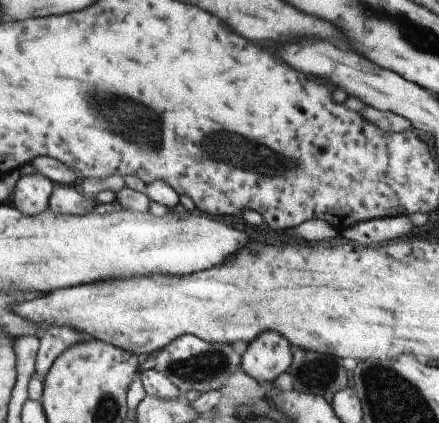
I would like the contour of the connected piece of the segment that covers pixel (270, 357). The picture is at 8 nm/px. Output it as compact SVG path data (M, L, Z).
M262 332L258 340L247 344L242 355L242 370L256 382L273 382L292 366L290 344L274 332Z

